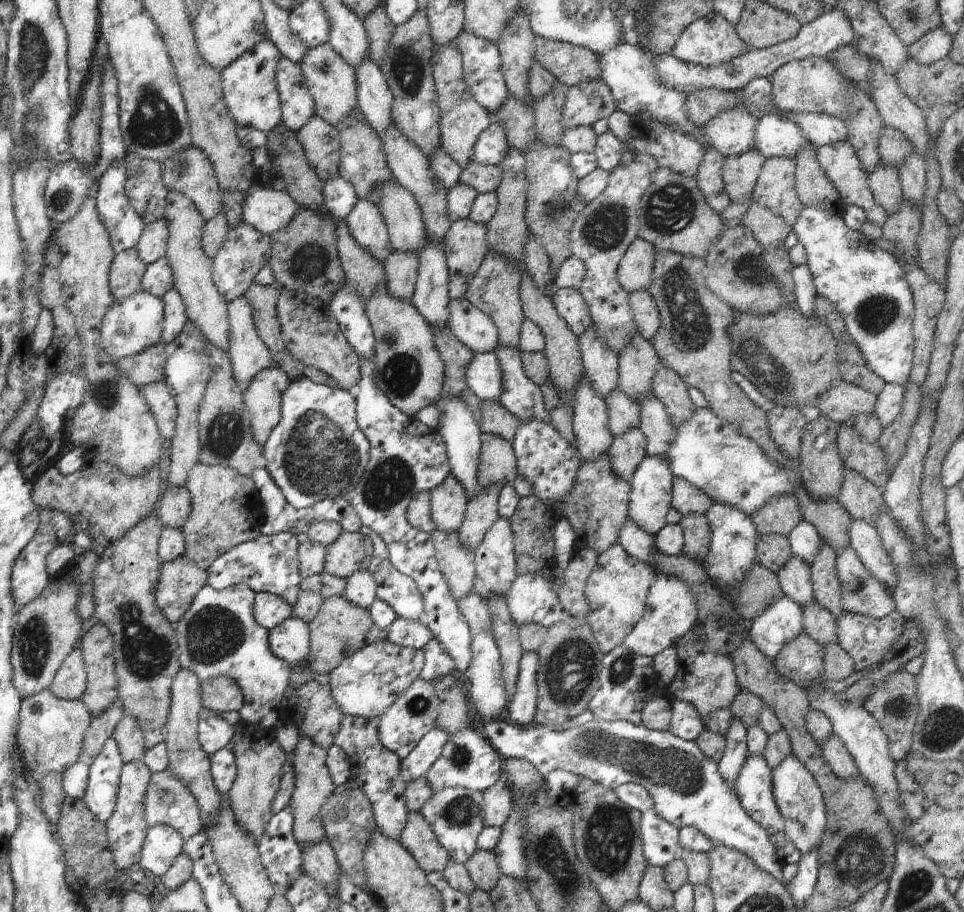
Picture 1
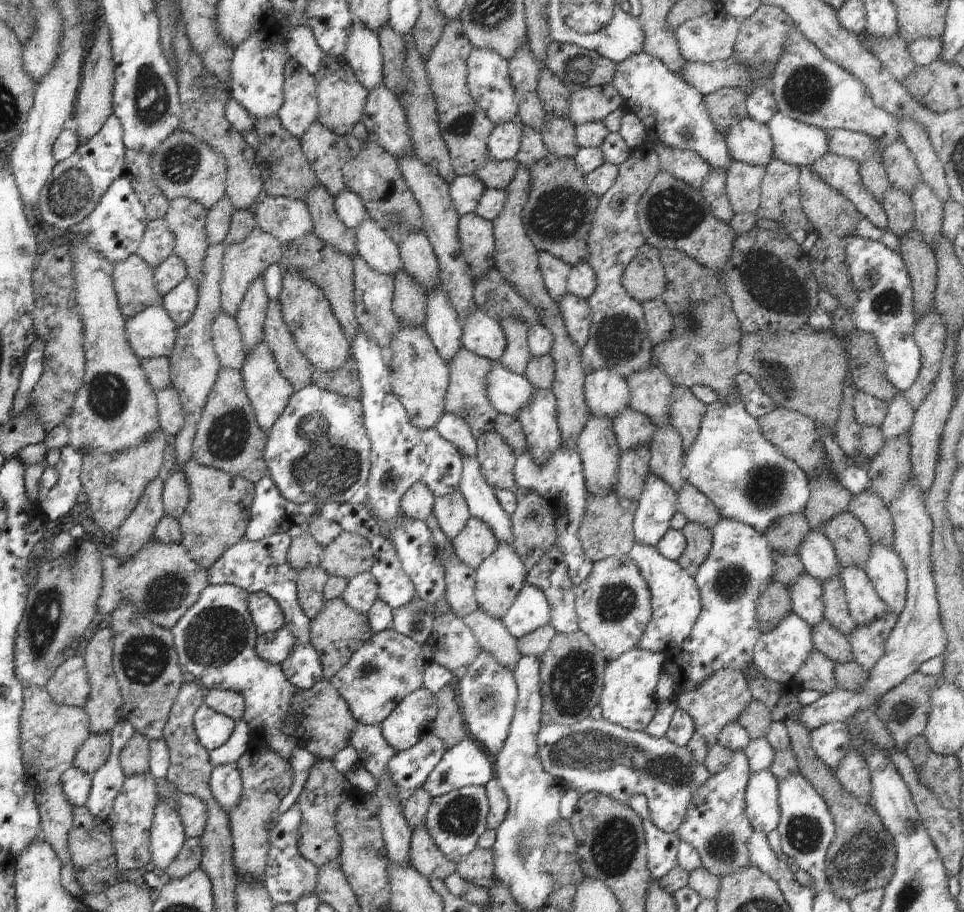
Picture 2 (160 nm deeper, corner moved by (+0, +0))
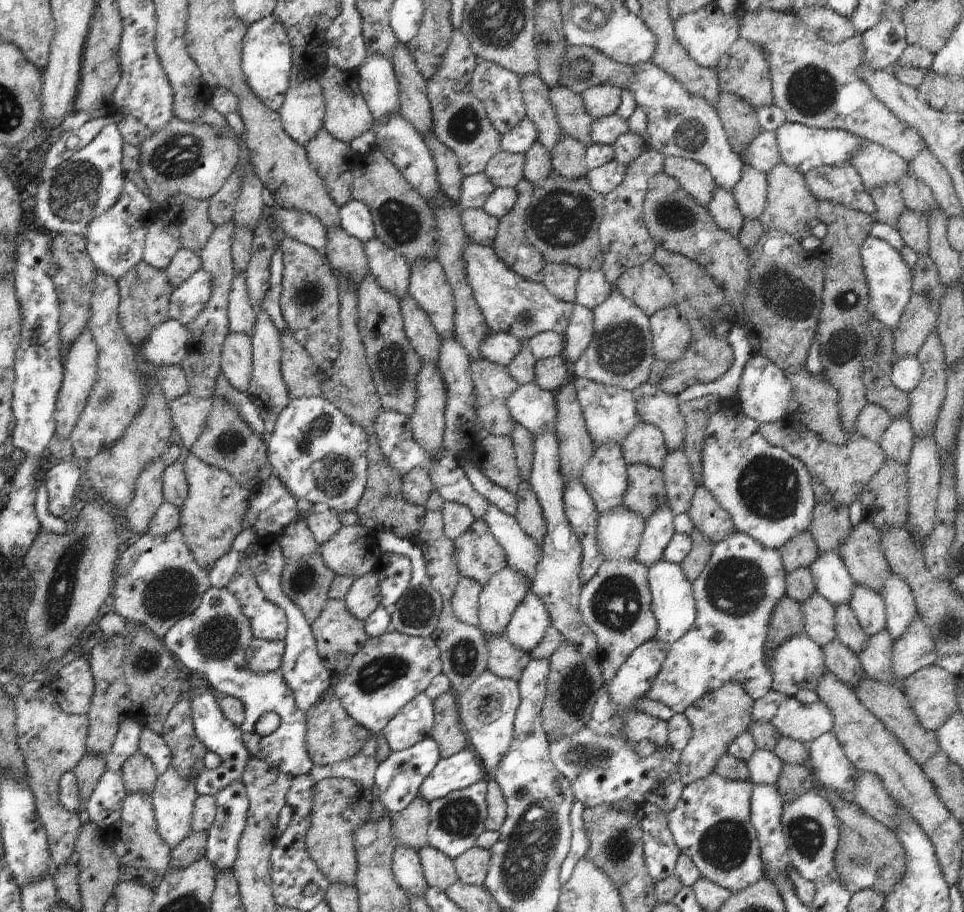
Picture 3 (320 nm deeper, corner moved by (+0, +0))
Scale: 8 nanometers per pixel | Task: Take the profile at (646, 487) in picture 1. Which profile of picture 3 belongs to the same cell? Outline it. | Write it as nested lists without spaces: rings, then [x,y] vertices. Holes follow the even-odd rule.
[[[666,500],[655,513],[645,520],[645,529],[635,560],[647,569],[663,560],[664,551],[675,533],[673,518],[674,514]]]

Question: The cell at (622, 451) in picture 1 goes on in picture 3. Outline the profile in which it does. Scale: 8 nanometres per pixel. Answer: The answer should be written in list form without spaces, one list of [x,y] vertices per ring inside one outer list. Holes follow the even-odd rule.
[[[627,465],[628,488],[623,496],[623,506],[633,510],[646,520],[667,500],[663,472],[646,465]]]

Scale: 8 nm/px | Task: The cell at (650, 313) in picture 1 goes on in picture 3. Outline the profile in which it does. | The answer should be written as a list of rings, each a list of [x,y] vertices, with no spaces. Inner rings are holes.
[[[674,306],[655,312],[649,321],[656,360],[674,362],[683,359],[693,339],[686,317]]]

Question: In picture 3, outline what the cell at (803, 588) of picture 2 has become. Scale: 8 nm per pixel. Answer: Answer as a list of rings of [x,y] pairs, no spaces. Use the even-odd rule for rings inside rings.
[[[820,593],[800,603],[805,620],[805,634],[821,647],[837,638],[835,606]]]

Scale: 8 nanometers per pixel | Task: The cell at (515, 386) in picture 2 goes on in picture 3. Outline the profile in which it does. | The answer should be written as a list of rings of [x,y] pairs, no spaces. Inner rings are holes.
[[[535,382],[520,385],[507,400],[506,406],[516,423],[533,435],[554,431],[557,421],[555,396]]]

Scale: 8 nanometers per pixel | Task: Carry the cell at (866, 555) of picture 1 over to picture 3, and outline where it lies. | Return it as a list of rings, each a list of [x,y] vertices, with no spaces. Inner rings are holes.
[[[890,572],[880,593],[887,610],[886,629],[894,641],[902,638],[917,616],[917,606],[910,587],[898,575]]]

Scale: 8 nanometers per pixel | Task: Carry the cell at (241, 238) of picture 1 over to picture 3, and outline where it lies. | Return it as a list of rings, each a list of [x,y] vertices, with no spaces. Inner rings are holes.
[[[236,273],[229,294],[229,330],[252,336],[258,311],[253,309],[247,293],[244,273]]]

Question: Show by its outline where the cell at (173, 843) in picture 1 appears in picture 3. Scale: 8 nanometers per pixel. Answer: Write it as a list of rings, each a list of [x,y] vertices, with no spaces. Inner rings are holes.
[[[170,765],[164,774],[157,776],[155,789],[151,792],[151,801],[153,804],[158,832],[163,838],[165,845],[171,850],[180,844],[191,833],[192,813],[194,810],[194,801],[198,798],[195,789],[196,779],[184,778],[175,771]]]

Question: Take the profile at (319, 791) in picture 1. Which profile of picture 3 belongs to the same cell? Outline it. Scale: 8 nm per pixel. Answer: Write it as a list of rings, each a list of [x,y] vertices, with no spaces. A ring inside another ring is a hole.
[[[330,777],[315,784],[311,825],[305,836],[307,851],[322,874],[330,883],[340,883],[354,887],[357,873],[357,856],[354,846],[354,833],[369,821],[389,819],[391,814],[379,799],[379,788],[374,785],[366,788],[350,779]]]

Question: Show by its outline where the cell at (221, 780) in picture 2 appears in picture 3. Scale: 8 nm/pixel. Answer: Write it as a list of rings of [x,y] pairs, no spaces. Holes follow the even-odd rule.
[[[233,782],[213,796],[216,814],[207,830],[205,857],[218,871],[233,870],[238,858],[238,841],[245,827],[249,798],[241,782]]]

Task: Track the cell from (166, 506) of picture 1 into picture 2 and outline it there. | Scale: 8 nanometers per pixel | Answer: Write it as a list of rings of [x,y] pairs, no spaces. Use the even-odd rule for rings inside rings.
[[[182,469],[163,481],[163,507],[165,514],[179,519],[190,500],[189,484]]]

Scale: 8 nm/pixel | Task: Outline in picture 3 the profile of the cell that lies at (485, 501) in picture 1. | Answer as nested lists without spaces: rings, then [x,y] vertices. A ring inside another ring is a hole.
[[[475,520],[453,543],[460,576],[475,580],[482,586],[493,574],[508,566],[504,549],[483,520]]]

